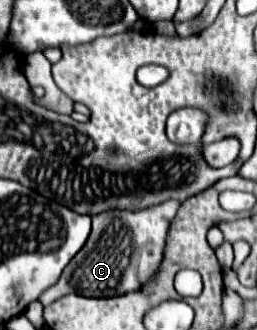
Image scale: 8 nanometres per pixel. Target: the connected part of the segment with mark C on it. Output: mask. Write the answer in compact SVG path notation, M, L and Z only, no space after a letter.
M176 200L146 208L142 212L104 212L92 218L92 232L84 248L66 266L60 280L48 288L38 300L46 306L70 292L90 298L112 298L140 290L150 282L162 266L166 238L176 218Z

